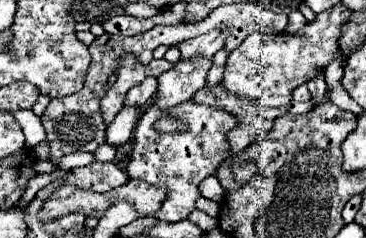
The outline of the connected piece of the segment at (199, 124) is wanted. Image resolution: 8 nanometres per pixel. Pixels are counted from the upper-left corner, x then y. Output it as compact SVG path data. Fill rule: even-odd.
M192 100L170 108L168 112L160 112L156 106L150 106L138 126L134 130L134 150L128 164L128 176L136 180L144 180L154 186L166 188L166 200L162 202L162 210L154 212L156 218L166 222L180 222L196 208L196 200L200 198L198 184L216 172L218 162L224 160L230 150L226 142L226 132L234 128L234 116L222 110L214 110L204 104L194 104ZM160 118L176 118L186 124L188 130L184 132L158 132L154 124Z

